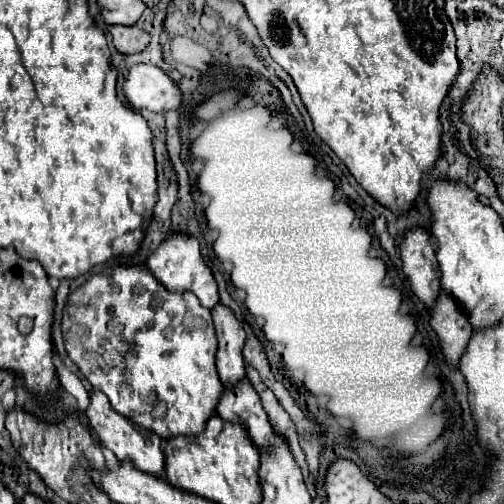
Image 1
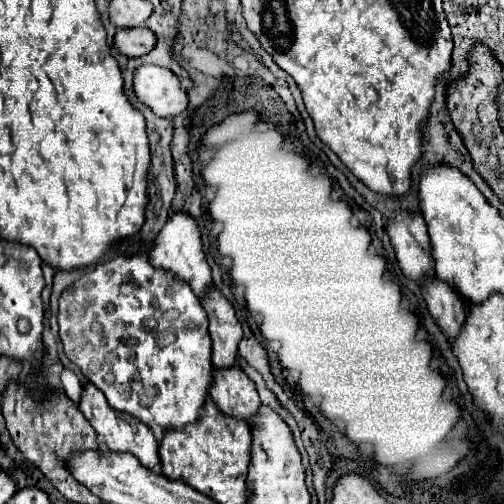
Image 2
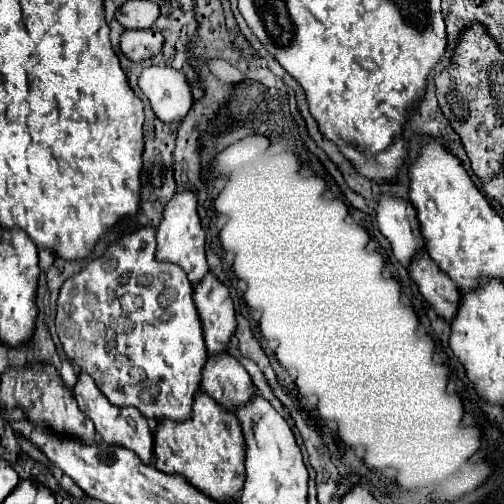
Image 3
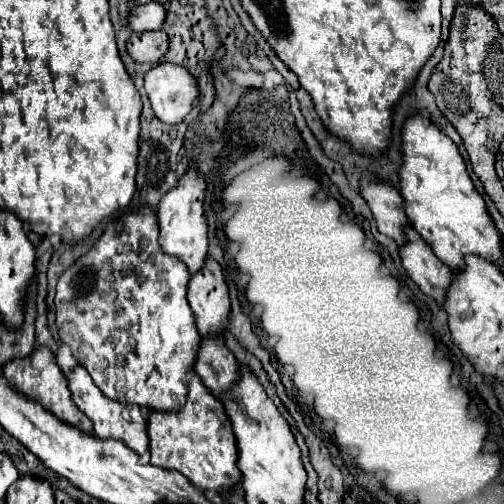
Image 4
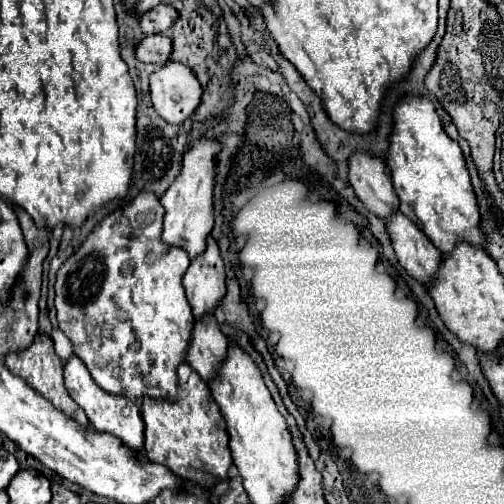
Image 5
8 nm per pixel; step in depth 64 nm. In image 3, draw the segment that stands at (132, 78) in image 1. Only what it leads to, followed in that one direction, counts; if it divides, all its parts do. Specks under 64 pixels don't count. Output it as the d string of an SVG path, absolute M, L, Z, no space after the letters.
M144 68L138 78L138 86L150 100L154 114L164 122L182 120L192 106L192 94L186 76L182 72L176 72L174 68Z

